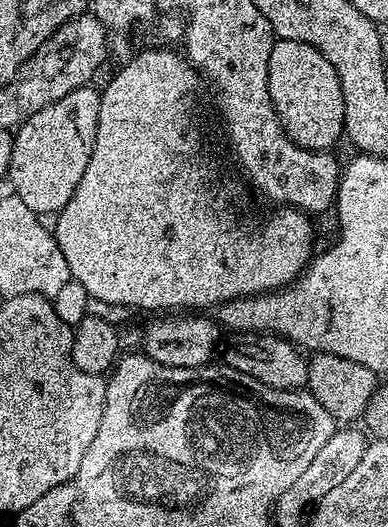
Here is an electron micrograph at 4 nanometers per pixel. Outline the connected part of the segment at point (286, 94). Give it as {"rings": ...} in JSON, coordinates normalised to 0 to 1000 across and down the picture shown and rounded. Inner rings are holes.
{"rings":[[[709,74],[691,110],[691,171],[729,247],[773,281],[851,285],[887,258],[887,178],[856,118],[804,87]]]}

